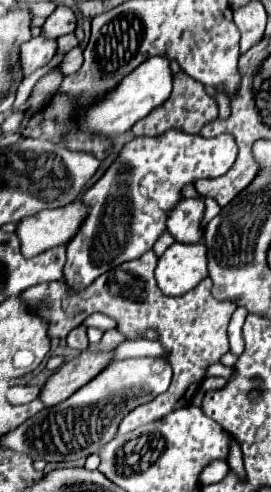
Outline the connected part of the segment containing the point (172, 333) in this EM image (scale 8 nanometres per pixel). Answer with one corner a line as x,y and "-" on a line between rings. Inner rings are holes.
149,250
141,258
123,262
121,266
101,274
85,290
73,292
63,280
59,280
59,282
37,284
19,294
19,298
27,304
27,310
35,316
41,316
49,324
51,338
65,338
93,312
103,312
111,316
117,322
117,330
129,340
141,338
147,330
155,330
159,334
159,342
167,352
167,362
173,368
171,386
155,400
131,410
119,424
117,434
127,434
143,424
163,418
167,412
187,406
191,402
191,394
203,382
207,368
219,362
225,352
229,352
227,327
237,308
235,302
215,300
211,296
211,278
203,278
199,286
189,290
189,294
185,296
177,296
177,298
165,296
159,290
153,276
157,261
155,252

